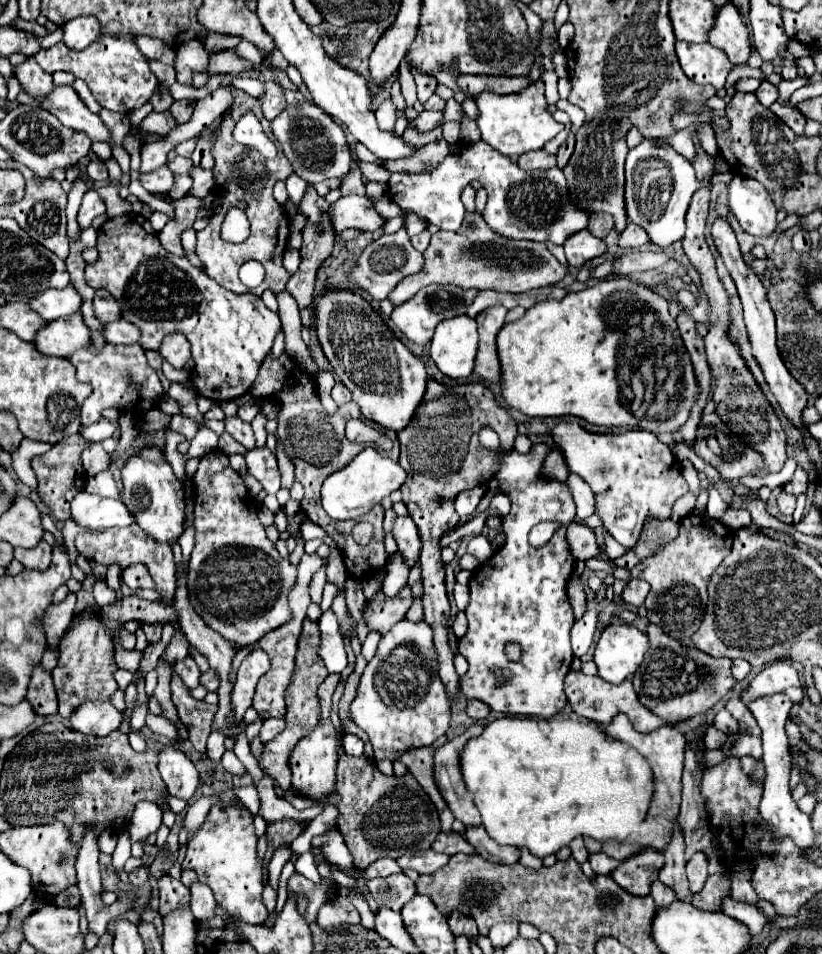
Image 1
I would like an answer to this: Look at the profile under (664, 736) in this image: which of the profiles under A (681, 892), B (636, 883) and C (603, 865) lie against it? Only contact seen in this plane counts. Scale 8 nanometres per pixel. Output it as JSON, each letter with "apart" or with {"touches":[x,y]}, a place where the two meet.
{"A":{"touches":[671,837]},"B":{"touches":[641,851]},"C":{"touches":[608,855]}}

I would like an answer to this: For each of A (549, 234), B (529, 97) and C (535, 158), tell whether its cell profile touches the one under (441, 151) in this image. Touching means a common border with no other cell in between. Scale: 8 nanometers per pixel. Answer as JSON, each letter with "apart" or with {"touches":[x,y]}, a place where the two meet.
{"A":{"touches":[423,171]},"B":"apart","C":"apart"}

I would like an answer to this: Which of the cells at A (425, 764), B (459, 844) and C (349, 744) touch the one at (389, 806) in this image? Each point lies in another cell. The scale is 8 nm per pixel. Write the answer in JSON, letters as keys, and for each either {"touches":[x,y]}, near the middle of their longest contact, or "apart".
{"A":{"touches":[428,797]},"B":{"touches":[434,839]},"C":{"touches":[353,755]}}

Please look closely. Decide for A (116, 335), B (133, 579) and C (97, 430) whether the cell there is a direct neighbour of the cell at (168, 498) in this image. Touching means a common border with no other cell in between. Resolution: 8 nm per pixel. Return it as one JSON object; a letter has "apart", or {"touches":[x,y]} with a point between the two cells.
{"A":"apart","B":"apart","C":"apart"}

